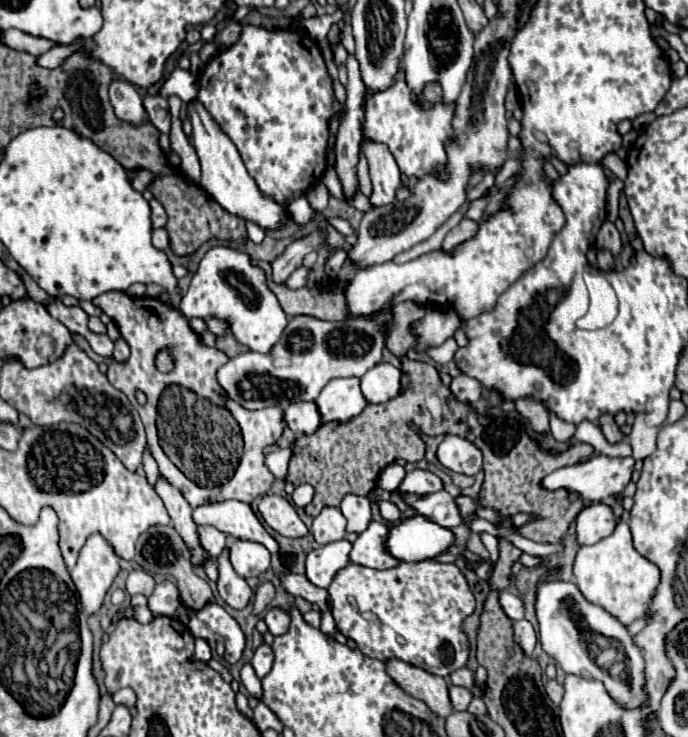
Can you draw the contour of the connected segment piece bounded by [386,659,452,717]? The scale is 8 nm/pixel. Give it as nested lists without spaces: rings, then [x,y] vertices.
[[[400,659],[386,661],[386,673],[412,697],[424,701],[436,715],[448,717],[452,703],[448,697],[448,685],[442,677],[428,673],[422,667],[402,663]]]

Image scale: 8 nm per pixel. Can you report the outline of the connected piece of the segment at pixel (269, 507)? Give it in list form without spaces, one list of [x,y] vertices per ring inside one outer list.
[[[264,495],[258,505],[264,521],[284,537],[306,537],[310,531],[304,521],[298,517],[296,509],[286,497]]]

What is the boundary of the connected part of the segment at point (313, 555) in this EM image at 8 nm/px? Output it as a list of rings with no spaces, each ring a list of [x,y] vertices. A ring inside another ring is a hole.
[[[346,539],[320,545],[318,549],[310,551],[306,557],[306,575],[308,579],[318,587],[328,587],[334,579],[334,575],[350,565],[350,547],[352,543]]]

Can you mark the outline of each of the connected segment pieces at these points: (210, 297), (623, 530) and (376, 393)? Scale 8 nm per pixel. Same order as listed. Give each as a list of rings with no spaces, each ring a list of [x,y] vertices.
[[[224,245],[206,251],[206,255],[198,265],[198,271],[192,275],[190,289],[182,297],[178,309],[188,319],[216,317],[226,321],[236,341],[256,353],[268,353],[280,339],[288,323],[288,317],[282,311],[276,295],[266,285],[264,271],[252,263],[248,253]]]
[[[620,521],[612,535],[594,545],[580,547],[574,561],[574,583],[590,603],[604,607],[624,625],[630,625],[646,615],[650,599],[660,583],[660,571],[632,547],[630,527],[628,523]]]
[[[378,363],[362,377],[362,393],[368,403],[384,403],[398,395],[402,371],[390,363]]]

